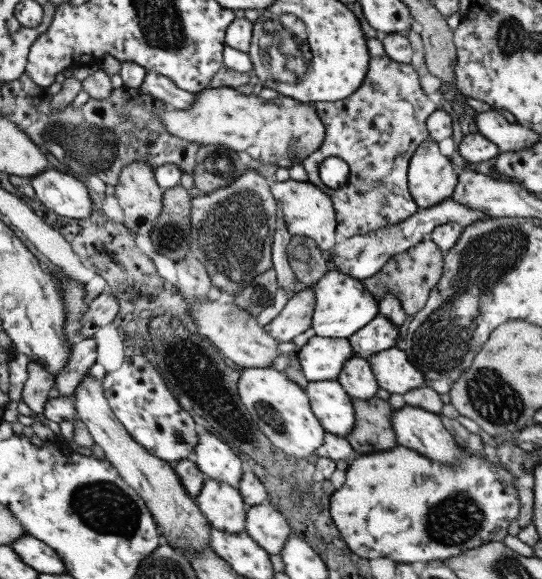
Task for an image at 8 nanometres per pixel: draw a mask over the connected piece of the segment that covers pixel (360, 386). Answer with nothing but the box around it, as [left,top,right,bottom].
[336,354,379,400]

